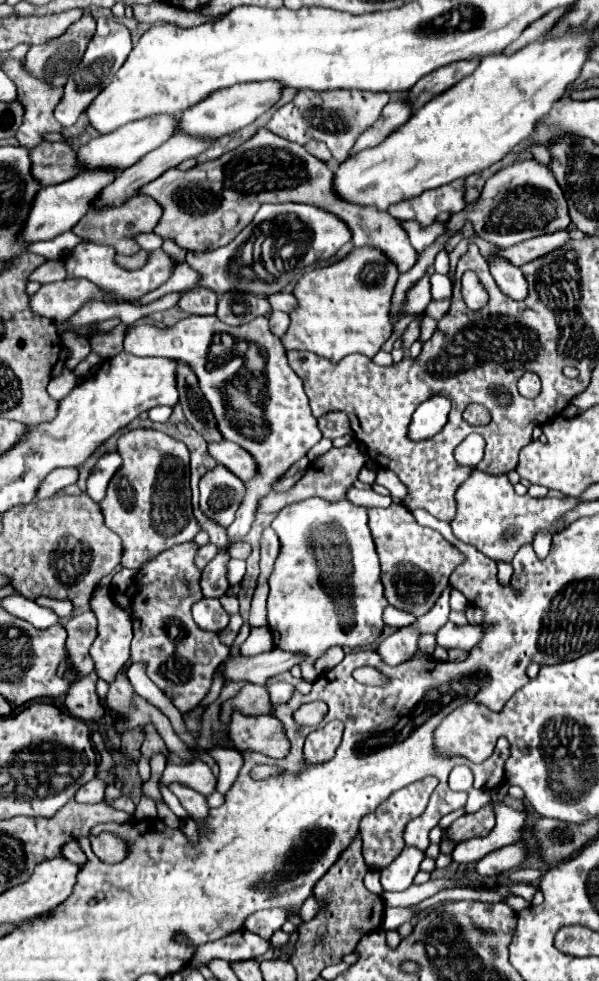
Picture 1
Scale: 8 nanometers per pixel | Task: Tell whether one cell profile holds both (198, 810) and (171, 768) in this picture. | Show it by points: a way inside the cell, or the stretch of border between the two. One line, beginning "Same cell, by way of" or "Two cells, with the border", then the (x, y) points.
Two cells, with the border (169, 785), (172, 782), (179, 782), (193, 788), (196, 792), (206, 797)

